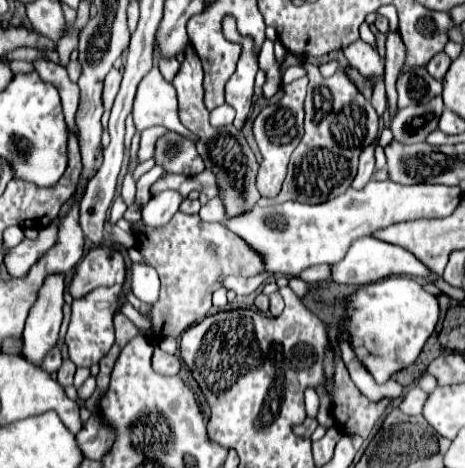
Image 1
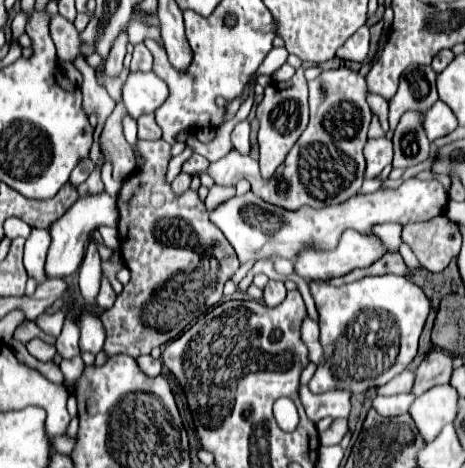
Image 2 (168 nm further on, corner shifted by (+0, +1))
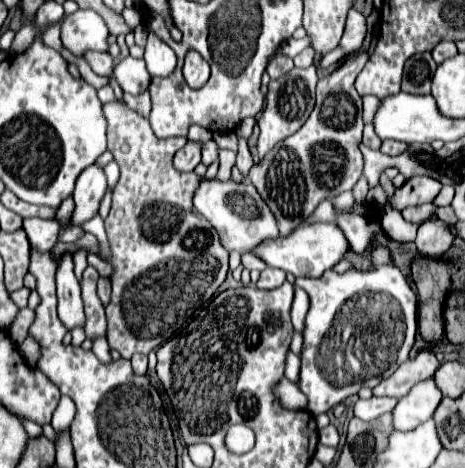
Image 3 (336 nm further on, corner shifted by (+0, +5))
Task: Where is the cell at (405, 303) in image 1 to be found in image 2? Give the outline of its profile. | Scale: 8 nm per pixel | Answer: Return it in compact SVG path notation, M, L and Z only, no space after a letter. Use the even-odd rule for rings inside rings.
M385 274L367 276L339 288L327 282L311 280L309 290L319 314L319 340L325 358L309 380L309 390L313 394L323 394L333 388L341 388L351 394L367 392L369 388L383 386L401 374L417 356L417 340L425 326L431 304L423 290L411 280L397 274ZM395 322L401 332L397 360Z

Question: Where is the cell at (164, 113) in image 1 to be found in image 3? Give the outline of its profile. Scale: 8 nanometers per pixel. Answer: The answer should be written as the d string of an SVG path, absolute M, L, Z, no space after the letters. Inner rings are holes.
M127 56L123 62L117 64L115 78L117 78L121 90L125 94L133 94L133 96L139 94L139 92L149 90L149 86L151 86L151 76L149 76L149 72L145 68L143 58Z

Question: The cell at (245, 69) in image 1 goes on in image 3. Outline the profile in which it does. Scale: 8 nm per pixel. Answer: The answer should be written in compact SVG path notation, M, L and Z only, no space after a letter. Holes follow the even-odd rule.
M237 136L239 140L239 150L237 150L237 168L247 174L249 168L253 166L253 158L251 158L251 152L249 152L249 146L247 146L247 138L241 138Z

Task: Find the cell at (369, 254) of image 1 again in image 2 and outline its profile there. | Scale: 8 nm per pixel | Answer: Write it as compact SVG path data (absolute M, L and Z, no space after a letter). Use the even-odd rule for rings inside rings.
M345 230L341 234L337 248L333 250L315 250L313 246L305 246L295 258L295 274L301 276L303 280L331 280L337 276L345 276L347 272L355 268L365 268L373 264L375 260L379 260L383 254L385 254L385 248L377 236L361 234L355 230Z

